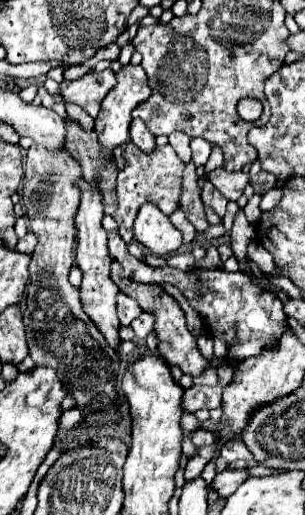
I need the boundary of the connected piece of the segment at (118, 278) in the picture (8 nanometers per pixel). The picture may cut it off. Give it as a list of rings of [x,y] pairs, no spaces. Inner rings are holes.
[[[118,260],[112,262],[112,278],[114,282],[118,284],[118,288],[132,296],[140,306],[142,310],[146,312],[152,312],[156,316],[156,324],[154,324],[154,330],[158,332],[158,352],[166,358],[166,362],[170,366],[178,366],[184,374],[190,374],[190,376],[200,376],[206,368],[208,368],[208,360],[200,354],[198,350],[198,344],[196,344],[196,338],[190,334],[190,330],[186,328],[186,318],[184,318],[184,312],[182,308],[178,306],[178,302],[168,294],[164,292],[162,286],[146,286],[146,284],[138,284],[138,282],[130,282],[128,278],[124,278],[122,274],[122,266],[118,266]]]

